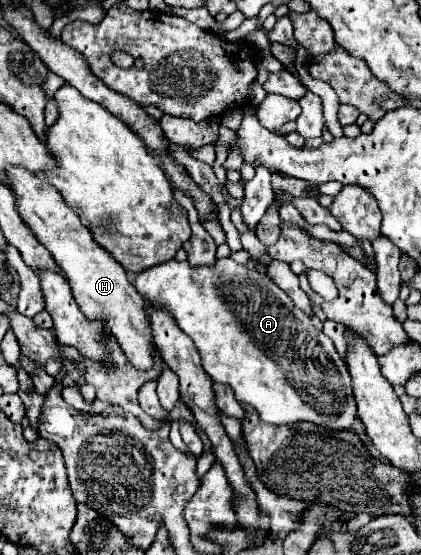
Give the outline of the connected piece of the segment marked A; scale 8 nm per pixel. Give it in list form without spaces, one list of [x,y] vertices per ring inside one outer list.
[[[221,258],[213,266],[191,266],[191,264],[187,264],[187,260],[185,262],[171,260],[171,262],[165,262],[165,264],[159,264],[159,266],[151,266],[151,270],[139,272],[135,276],[135,288],[147,302],[151,302],[151,306],[167,308],[167,312],[175,318],[177,326],[195,342],[195,346],[197,346],[197,350],[201,354],[203,368],[211,376],[211,380],[221,382],[221,384],[229,384],[233,388],[233,392],[235,392],[235,398],[241,404],[253,406],[259,412],[263,422],[269,422],[269,424],[293,424],[293,422],[299,422],[299,420],[309,420],[309,422],[315,422],[315,424],[321,424],[321,426],[333,428],[333,430],[345,430],[345,428],[353,426],[357,408],[355,408],[353,390],[351,390],[351,374],[347,370],[347,364],[337,354],[333,340],[329,336],[325,336],[321,330],[317,330],[311,324],[311,318],[303,310],[299,310],[291,302],[291,298],[267,274],[257,272],[253,264],[237,264],[233,258]]]

